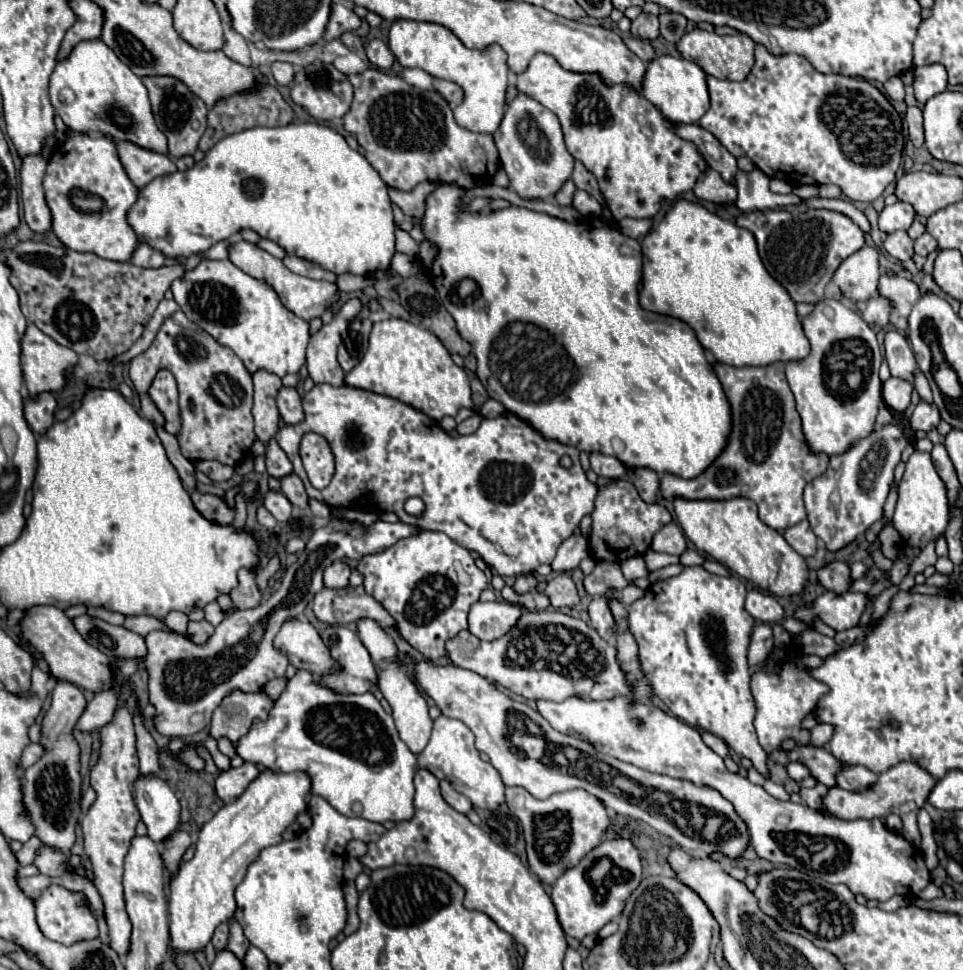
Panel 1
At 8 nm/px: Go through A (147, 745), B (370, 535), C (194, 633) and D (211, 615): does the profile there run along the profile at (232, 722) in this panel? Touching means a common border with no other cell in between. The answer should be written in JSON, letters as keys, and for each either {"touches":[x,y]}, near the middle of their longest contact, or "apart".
{"A":"apart","B":{"touches":[228,696]},"C":"apart","D":"apart"}

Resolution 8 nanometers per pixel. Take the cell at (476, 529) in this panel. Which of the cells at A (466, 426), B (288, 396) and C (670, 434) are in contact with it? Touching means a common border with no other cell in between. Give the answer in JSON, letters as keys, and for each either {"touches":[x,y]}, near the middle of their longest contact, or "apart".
{"A":{"touches":[475,431]},"B":{"touches":[300,420]},"C":{"touches":[541,432]}}

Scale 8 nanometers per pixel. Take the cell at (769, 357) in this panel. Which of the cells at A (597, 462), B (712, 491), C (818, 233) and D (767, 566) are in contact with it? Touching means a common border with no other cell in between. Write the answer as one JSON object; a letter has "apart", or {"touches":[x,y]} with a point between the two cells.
{"A":"apart","B":{"touches":[750,366]},"C":{"touches":[763,263]},"D":"apart"}

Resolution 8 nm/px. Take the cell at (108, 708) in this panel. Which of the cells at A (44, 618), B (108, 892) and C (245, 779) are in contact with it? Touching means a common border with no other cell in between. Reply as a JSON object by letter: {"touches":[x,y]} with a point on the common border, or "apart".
{"A":{"touches":[108,690]},"B":{"touches":[109,721]},"C":"apart"}

